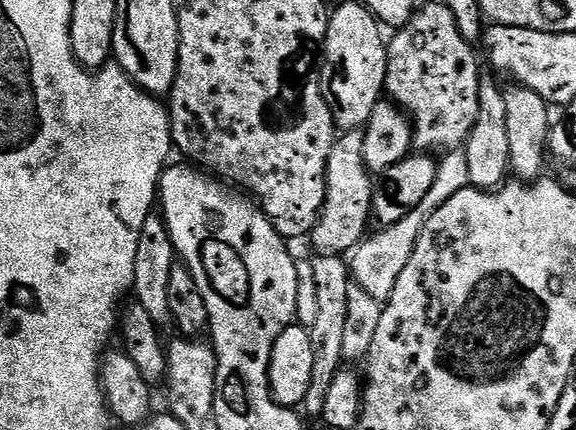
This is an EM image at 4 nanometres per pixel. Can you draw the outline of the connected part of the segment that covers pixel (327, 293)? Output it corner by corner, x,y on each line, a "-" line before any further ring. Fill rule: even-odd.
319,254
312,259
312,264
316,282
316,321
309,327
309,331
311,345
315,351
315,369
309,382
305,408
319,414
322,413
329,388
333,386
333,378
337,378
345,364
342,350
345,347
345,322
349,317
349,290
353,285
353,277
352,269
342,255

